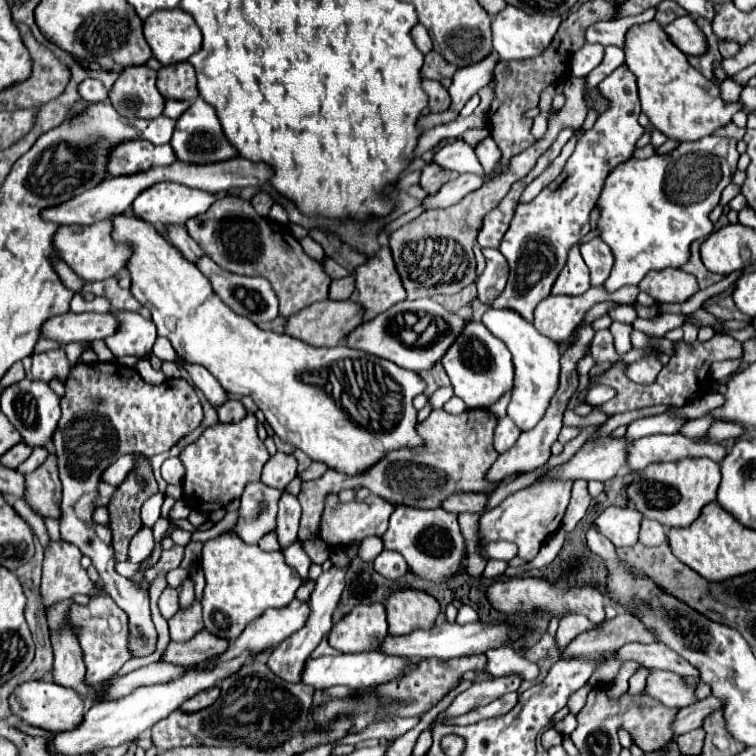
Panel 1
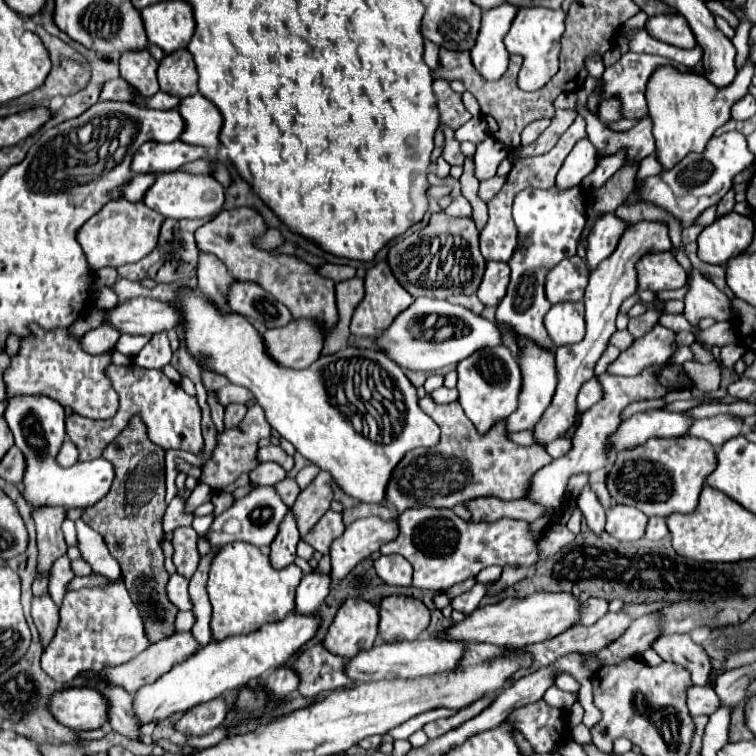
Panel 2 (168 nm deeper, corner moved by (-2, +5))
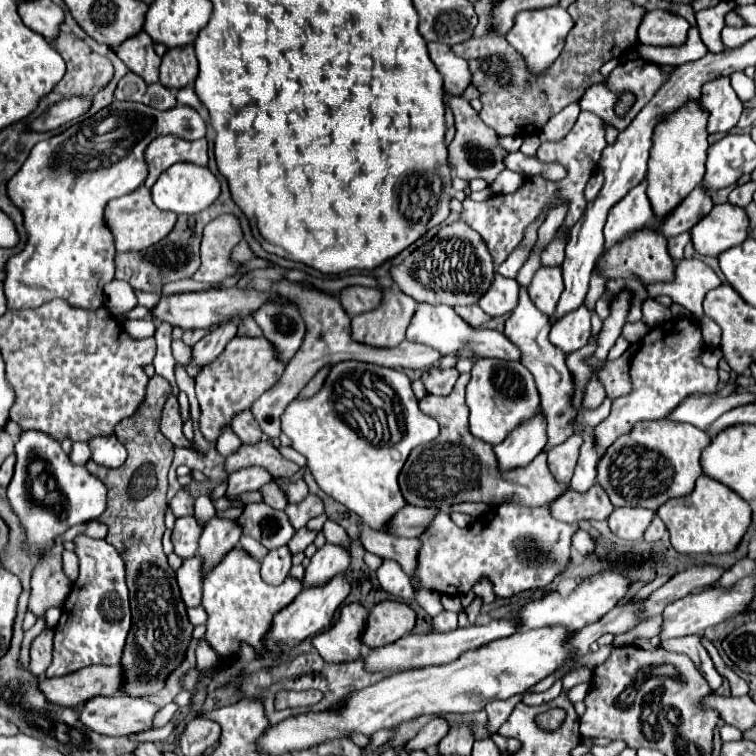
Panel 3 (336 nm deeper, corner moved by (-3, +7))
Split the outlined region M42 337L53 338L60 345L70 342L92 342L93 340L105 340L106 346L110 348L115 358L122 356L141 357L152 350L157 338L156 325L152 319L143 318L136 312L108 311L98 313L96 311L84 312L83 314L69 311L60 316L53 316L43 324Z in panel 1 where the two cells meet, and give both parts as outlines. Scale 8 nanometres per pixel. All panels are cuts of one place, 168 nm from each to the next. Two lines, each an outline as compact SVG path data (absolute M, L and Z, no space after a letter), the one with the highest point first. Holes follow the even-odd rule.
M69 311L60 316L53 316L43 324L42 337L53 338L60 345L70 342L92 342L105 340L119 331L119 317L113 311L83 314Z
M115 311L119 317L119 331L105 339L115 358L122 356L141 357L152 350L157 338L156 325L152 319L143 318L136 312Z

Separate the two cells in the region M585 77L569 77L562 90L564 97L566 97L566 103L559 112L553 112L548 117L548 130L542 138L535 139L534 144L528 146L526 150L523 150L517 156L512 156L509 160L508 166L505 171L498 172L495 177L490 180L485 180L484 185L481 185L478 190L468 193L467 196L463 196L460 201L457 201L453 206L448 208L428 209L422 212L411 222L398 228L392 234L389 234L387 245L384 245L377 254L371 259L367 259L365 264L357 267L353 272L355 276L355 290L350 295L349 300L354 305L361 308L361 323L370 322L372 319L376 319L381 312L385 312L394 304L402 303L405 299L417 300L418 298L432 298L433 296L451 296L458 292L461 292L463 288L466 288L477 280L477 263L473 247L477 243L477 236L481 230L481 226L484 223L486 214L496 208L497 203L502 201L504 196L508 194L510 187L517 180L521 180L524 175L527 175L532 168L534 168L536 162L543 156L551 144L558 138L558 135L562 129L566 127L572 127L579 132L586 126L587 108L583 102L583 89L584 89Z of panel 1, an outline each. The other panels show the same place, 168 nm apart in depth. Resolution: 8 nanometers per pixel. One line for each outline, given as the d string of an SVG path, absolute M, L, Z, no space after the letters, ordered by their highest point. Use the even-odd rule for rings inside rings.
M569 77L562 90L564 97L566 97L566 103L559 112L553 112L548 117L548 130L542 138L535 139L534 144L528 146L526 150L523 150L517 156L512 156L509 160L508 166L505 171L498 172L495 177L490 180L485 180L484 185L481 185L478 190L468 193L467 196L463 196L460 201L457 201L453 206L448 208L428 209L422 212L411 222L398 228L392 234L389 234L387 246L390 247L390 251L393 257L393 262L398 274L400 275L401 284L404 290L407 292L407 300L417 300L418 298L432 298L433 296L451 296L458 292L461 292L463 288L466 288L477 280L477 263L473 247L477 243L477 236L481 230L481 226L484 223L486 214L496 208L497 203L502 201L504 196L508 194L510 187L517 180L521 180L524 175L527 175L532 168L534 168L536 162L543 156L551 144L558 138L558 135L562 129L566 127L572 127L579 132L586 126L587 108L583 102L583 89L584 89L585 77Z
M387 245L374 257L367 259L365 264L357 267L353 276L355 290L349 300L361 308L361 323L376 319L381 312L407 299L407 292L401 284L390 247Z

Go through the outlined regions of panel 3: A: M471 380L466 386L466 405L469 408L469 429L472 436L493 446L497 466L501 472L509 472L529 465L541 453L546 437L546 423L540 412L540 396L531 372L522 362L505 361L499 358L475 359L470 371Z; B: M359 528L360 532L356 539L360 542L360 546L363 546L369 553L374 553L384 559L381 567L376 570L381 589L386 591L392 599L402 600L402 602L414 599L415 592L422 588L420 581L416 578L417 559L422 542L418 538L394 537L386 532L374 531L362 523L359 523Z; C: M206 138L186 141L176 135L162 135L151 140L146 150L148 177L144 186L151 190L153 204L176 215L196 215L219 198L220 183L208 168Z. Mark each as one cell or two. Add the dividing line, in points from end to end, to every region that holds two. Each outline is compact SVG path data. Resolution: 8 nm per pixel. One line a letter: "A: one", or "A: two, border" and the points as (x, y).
A: two, border (539, 412), (522, 422), (503, 440), (493, 446)
B: two, border (384, 559), (391, 558), (402, 569), (408, 576), (414, 592)
C: two, border (207, 166), (187, 161), (173, 163), (158, 177), (151, 189)

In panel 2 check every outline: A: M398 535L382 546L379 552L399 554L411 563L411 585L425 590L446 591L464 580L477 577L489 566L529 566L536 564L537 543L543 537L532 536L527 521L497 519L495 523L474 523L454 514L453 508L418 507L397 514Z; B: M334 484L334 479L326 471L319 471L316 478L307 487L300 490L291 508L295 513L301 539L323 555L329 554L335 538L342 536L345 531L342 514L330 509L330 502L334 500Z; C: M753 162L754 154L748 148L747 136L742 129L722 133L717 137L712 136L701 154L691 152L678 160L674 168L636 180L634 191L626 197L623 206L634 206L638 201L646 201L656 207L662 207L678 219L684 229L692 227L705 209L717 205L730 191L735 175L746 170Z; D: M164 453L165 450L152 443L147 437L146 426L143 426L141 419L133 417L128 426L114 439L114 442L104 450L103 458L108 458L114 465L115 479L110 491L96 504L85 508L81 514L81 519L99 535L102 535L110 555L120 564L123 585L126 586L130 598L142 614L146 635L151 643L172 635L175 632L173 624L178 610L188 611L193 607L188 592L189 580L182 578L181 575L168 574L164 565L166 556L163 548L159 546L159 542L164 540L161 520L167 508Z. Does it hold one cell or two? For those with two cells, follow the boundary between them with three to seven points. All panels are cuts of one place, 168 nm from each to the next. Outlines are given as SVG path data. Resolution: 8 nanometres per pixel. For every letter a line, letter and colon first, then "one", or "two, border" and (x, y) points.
A: one
B: two, border (329, 508), (308, 532), (301, 537)
C: one
D: two, border (171, 575), (165, 585), (165, 593), (167, 598), (179, 609)

